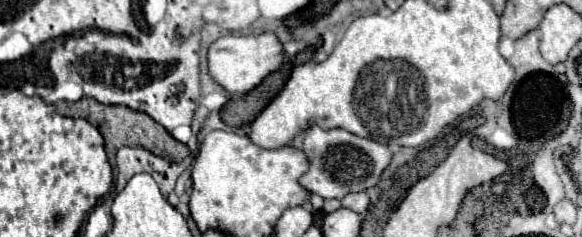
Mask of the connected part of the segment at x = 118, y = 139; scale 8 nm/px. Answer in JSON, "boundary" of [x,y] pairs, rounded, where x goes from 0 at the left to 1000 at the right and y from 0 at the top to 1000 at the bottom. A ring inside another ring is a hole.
{"boundary":[[[141,414],[134,430],[93,430],[93,456],[107,489],[124,489],[124,498],[148,498],[158,532],[172,549],[182,599],[182,641],[189,684],[199,658],[199,633],[210,616],[244,616],[268,658],[278,658],[296,684],[313,684],[326,633],[320,608],[299,591],[282,532],[271,532],[254,481],[237,481],[237,464],[223,464],[220,447],[175,447],[175,430],[162,430],[162,414]]]}

